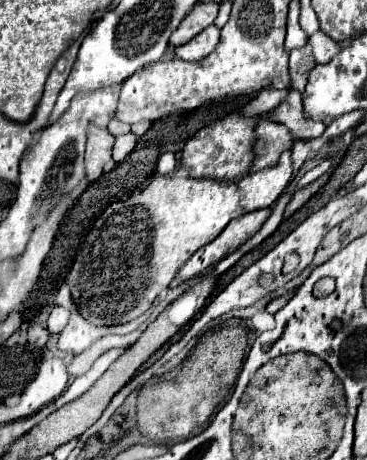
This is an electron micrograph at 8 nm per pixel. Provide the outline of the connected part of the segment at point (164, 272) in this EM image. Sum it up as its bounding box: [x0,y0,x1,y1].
[67,151,293,325]

